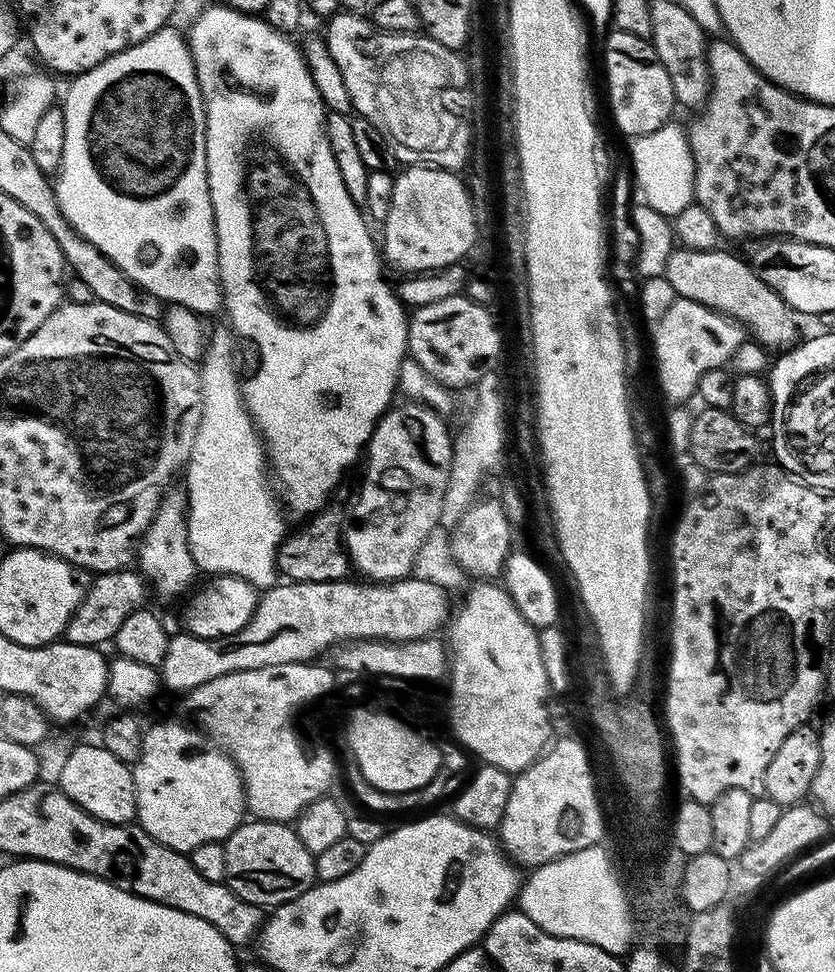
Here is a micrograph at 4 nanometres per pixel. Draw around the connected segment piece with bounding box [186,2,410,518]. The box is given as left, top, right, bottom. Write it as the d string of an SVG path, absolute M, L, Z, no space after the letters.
M216 2L209 8L202 9L197 14L196 21L189 26L188 32L186 31L186 39L196 67L196 81L204 99L206 170L212 213L216 223L222 308L225 313L228 311L226 323L238 341L238 348L242 353L244 405L247 406L248 413L256 424L256 431L260 433L266 445L266 456L270 461L271 471L284 487L282 500L287 511L297 512L298 515L308 518L325 507L324 495L335 490L336 483L344 476L344 471L355 462L359 452L361 455L368 439L372 437L376 424L385 412L393 407L392 395L397 395L400 369L406 363L410 316L399 298L397 289L393 285L391 288L384 277L385 265L382 263L377 241L375 244L368 233L369 221L365 213L352 201L350 194L346 194L342 174L338 174L338 162L334 162L334 154L330 154L330 142L326 138L326 109L314 86L314 78L310 74L308 64L304 61L301 45L295 44L291 35L273 28L259 15L240 12L237 8L227 8L223 2Z

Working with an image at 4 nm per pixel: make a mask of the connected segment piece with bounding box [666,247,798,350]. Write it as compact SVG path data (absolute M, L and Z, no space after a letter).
M677 247L668 259L666 273L677 297L704 304L729 316L769 350L787 350L793 347L798 340L797 313L792 311L792 307L773 288L762 282L760 273L753 270L747 259L739 260L724 251L691 252L688 248Z

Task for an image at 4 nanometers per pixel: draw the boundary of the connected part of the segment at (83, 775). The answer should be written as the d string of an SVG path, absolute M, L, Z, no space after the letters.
M99 743L80 744L60 768L60 791L65 792L82 810L111 824L130 824L136 820L136 791L132 768L123 764Z

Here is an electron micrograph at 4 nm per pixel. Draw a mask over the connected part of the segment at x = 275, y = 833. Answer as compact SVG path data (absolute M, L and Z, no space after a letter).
M252 818L239 824L222 843L226 850L224 883L248 904L285 904L306 894L318 882L315 855L302 846L302 838L291 823Z

